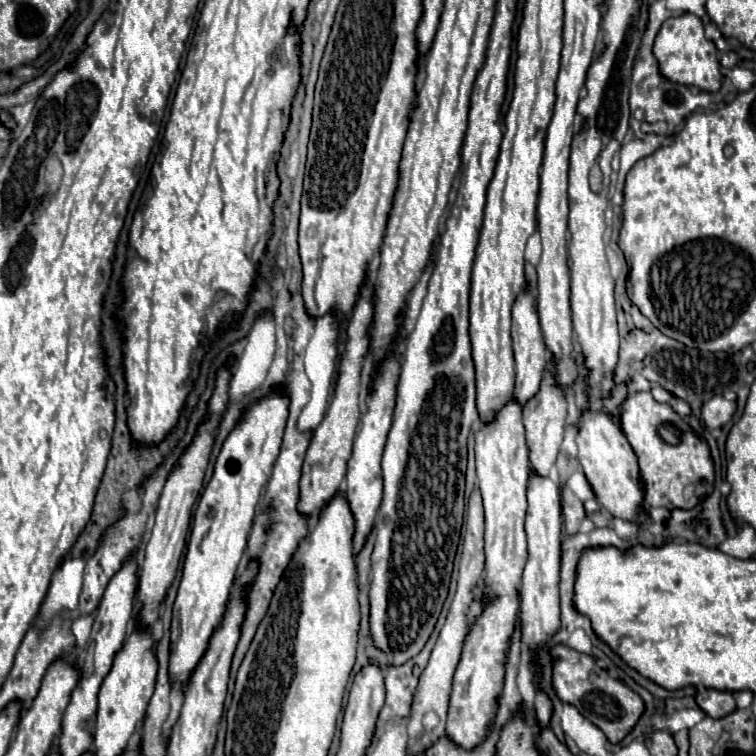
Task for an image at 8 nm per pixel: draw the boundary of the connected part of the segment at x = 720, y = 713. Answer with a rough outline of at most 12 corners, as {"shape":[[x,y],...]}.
{"shape":[[700,688],[696,702],[712,718],[736,710],[734,694]]}

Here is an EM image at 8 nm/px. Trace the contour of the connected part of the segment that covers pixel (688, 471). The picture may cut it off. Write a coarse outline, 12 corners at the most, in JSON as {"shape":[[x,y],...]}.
{"shape":[[650,392],[620,424],[646,504],[692,510],[712,494],[706,440]]}

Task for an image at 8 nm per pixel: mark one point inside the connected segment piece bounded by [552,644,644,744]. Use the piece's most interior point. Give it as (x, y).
(614, 708)

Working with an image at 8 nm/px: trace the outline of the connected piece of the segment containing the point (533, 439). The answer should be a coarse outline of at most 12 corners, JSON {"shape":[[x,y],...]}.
{"shape":[[554,360],[524,406],[530,468],[548,476],[566,428]]}

